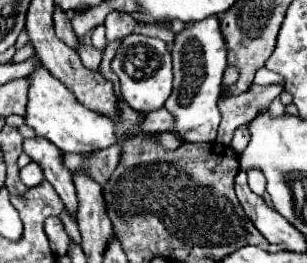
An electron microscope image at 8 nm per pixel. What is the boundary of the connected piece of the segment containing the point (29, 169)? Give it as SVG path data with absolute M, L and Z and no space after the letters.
M29 163L29 165L25 165L23 169L21 169L21 181L27 185L27 187L31 187L31 185L39 185L39 181L43 181L45 177L43 177L43 171L39 169L39 165L35 165L35 163Z

